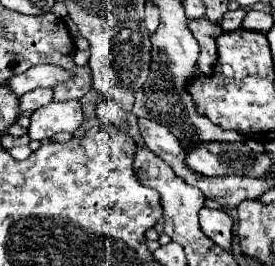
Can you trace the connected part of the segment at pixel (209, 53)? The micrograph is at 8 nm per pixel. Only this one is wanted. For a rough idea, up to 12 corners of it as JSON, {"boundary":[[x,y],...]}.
{"boundary":[[191,19],[189,29],[199,43],[199,67],[211,75],[215,39],[223,29],[209,19]]}

